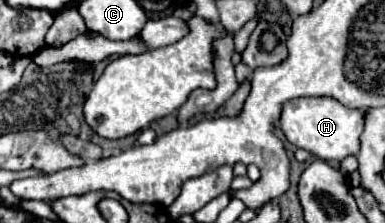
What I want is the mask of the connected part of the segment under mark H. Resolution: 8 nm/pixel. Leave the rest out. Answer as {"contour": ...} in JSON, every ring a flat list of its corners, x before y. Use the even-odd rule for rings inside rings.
{"contour":[[301,97,287,101,281,113,281,131,299,149,313,153,323,161,341,161,359,153,359,135,365,125,365,113,349,109,331,97]]}

